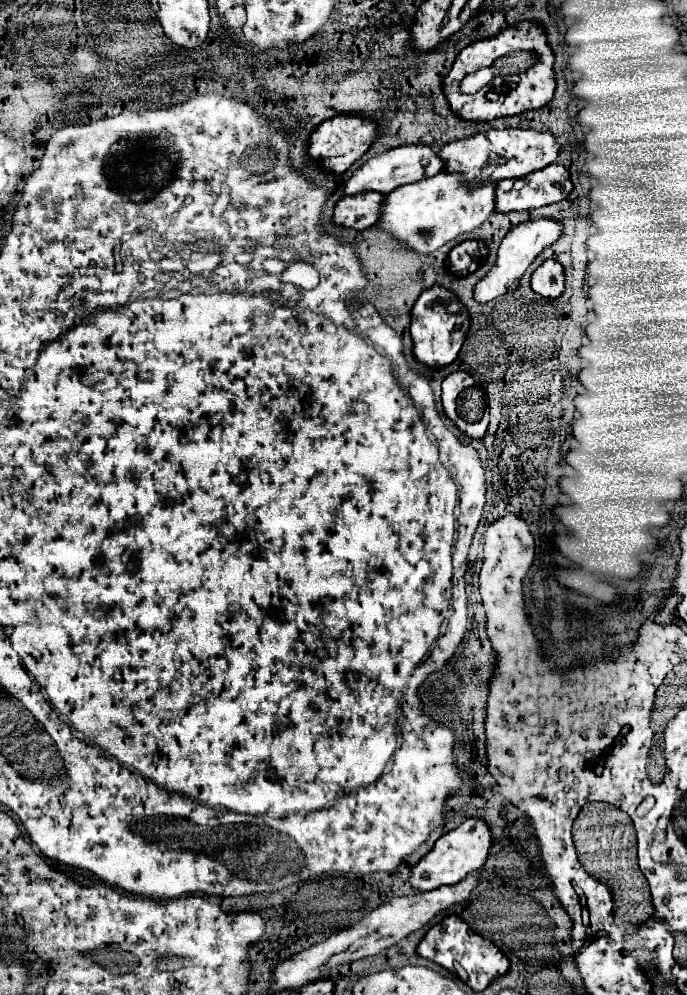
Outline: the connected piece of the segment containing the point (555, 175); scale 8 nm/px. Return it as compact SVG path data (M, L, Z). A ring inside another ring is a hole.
M561 164L531 172L523 180L499 180L495 184L495 212L509 214L555 204L567 198L571 188L569 172Z

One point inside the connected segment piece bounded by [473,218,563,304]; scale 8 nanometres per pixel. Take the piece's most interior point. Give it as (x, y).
(520, 247)

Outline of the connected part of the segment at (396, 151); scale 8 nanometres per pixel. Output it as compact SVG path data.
M423 144L397 146L397 148L391 148L389 152L383 152L383 154L369 158L363 166L359 166L353 172L353 176L347 180L347 184L343 188L343 196L355 196L355 194L361 194L367 190L373 190L379 194L389 194L391 190L395 190L403 184L431 178L431 176L439 174L441 170L443 170L443 160L439 160L437 152L431 150L429 146L423 146Z

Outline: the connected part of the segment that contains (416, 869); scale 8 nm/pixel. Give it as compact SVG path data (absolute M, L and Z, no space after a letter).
M467 818L459 828L443 834L435 842L433 850L425 854L415 866L411 866L411 874L409 874L411 888L425 892L425 890L439 888L443 884L455 884L463 880L467 874L477 872L485 864L489 846L491 846L491 834L489 834L487 824L477 818Z

